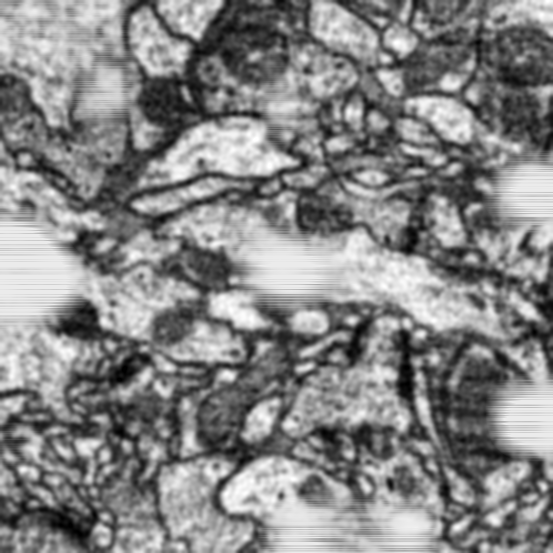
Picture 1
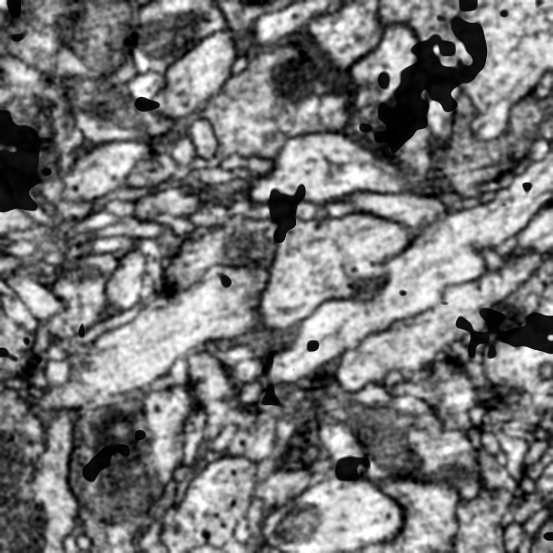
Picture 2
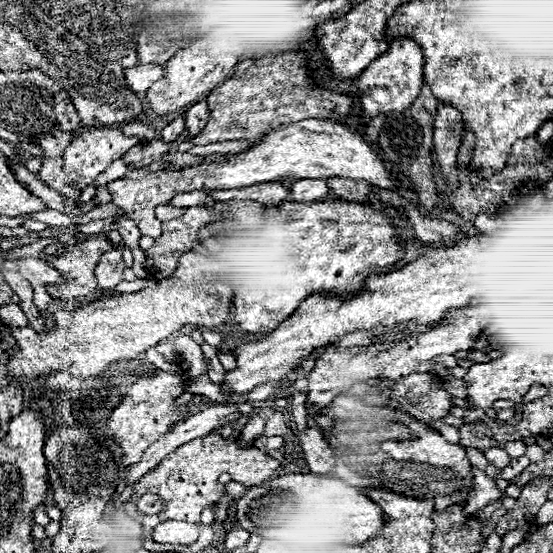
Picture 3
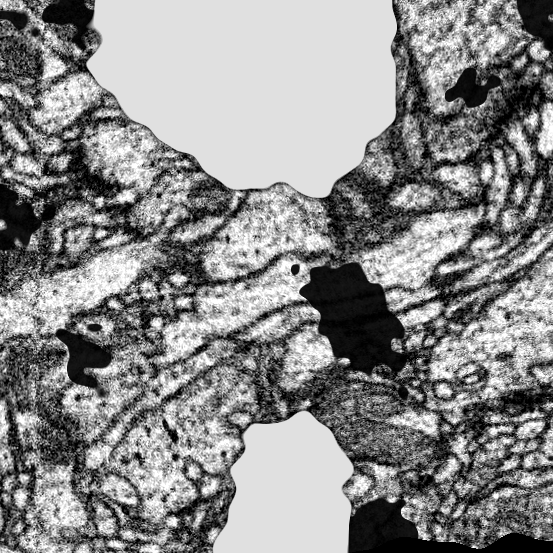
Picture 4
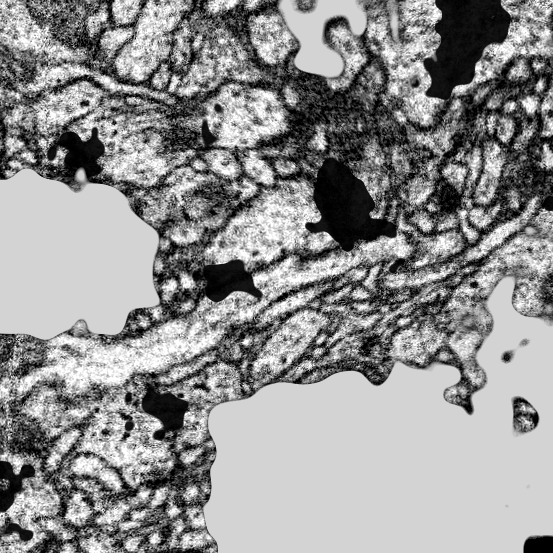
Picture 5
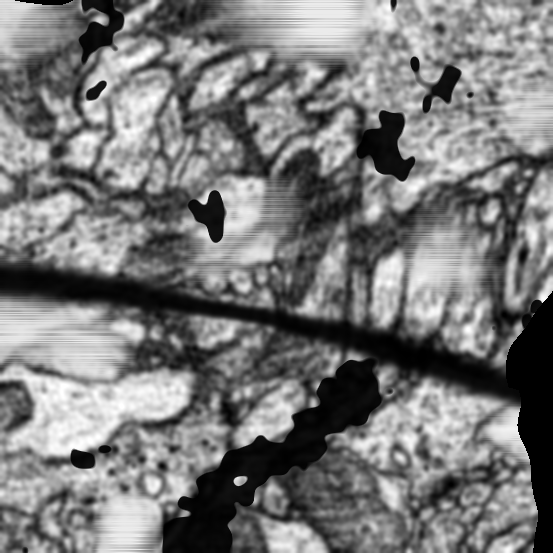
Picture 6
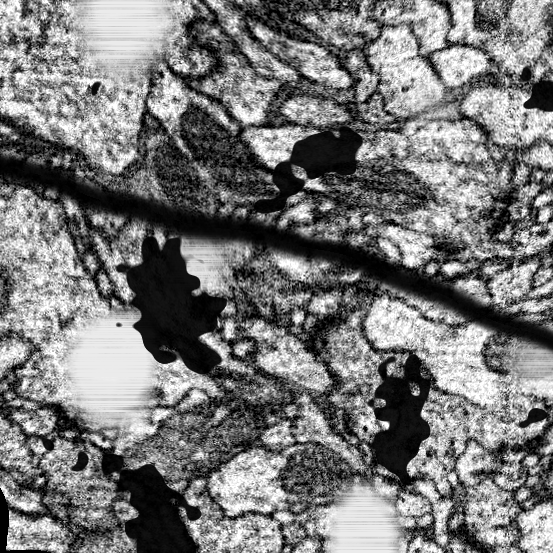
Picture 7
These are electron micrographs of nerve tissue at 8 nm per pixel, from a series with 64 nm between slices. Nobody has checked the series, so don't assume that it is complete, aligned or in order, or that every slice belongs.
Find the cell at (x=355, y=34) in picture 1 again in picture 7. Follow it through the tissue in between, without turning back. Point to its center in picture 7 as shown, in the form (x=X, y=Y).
(x=409, y=89)

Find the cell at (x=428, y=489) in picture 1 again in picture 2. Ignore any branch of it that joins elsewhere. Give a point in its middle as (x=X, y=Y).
(x=221, y=495)

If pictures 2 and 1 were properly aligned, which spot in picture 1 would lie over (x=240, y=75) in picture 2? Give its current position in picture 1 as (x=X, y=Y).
(x=310, y=42)

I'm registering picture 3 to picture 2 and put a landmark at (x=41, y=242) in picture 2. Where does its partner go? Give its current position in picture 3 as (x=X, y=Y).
(x=43, y=223)

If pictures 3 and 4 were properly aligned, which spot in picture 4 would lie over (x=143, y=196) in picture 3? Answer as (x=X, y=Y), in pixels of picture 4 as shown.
(x=133, y=147)

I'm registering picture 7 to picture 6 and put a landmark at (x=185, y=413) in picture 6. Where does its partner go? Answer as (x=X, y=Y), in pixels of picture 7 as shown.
(x=361, y=344)

